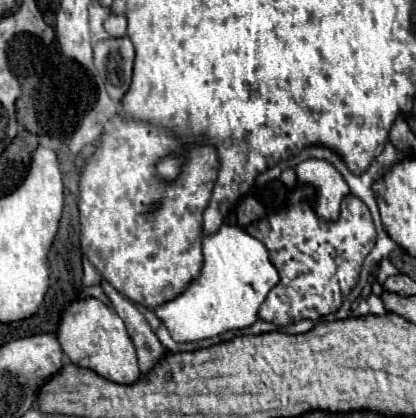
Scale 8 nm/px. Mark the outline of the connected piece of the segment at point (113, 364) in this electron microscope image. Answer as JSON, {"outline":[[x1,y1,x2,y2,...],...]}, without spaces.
{"outline":[[81,297,71,301,63,311,57,327,57,339,63,349,63,353,71,359,75,365,83,365,87,369,93,369,97,375,113,381,113,383,135,383,141,375,137,365,137,355,133,341,127,333,127,327,123,319,105,303,93,297]]}

